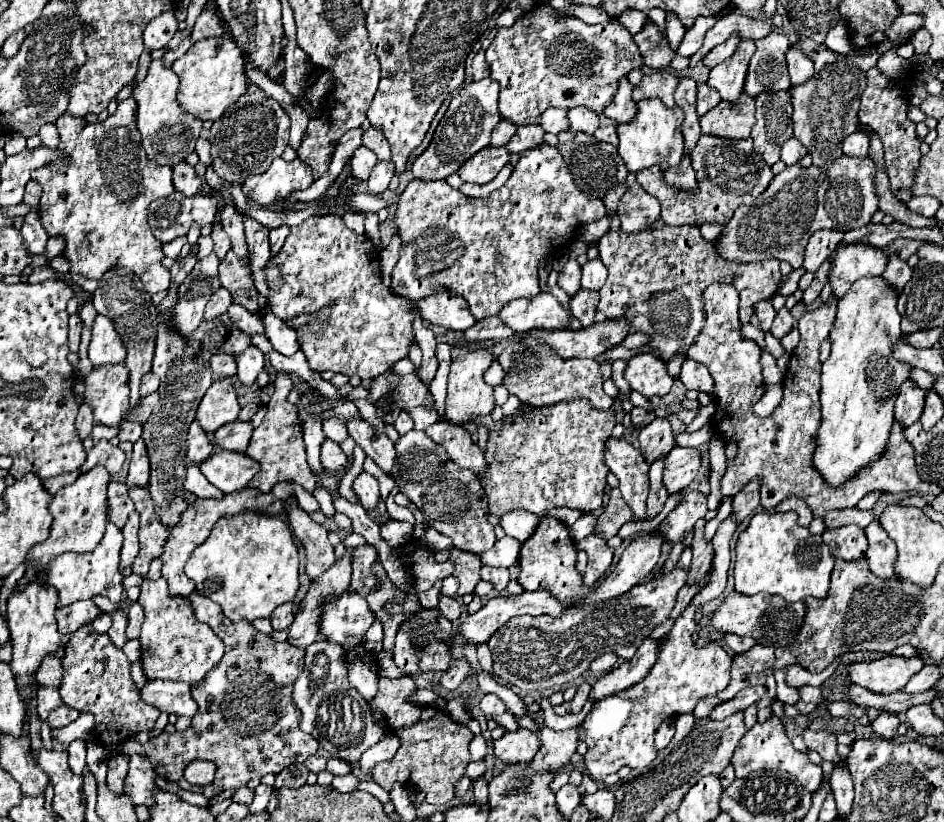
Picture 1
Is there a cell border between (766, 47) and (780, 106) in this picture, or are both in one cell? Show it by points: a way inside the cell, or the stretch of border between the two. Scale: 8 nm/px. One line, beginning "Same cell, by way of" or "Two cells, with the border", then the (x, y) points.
Two cells, with the border (755, 98), (758, 97), (758, 95), (761, 95), (762, 93), (765, 93), (767, 91), (782, 92), (783, 90), (789, 90)

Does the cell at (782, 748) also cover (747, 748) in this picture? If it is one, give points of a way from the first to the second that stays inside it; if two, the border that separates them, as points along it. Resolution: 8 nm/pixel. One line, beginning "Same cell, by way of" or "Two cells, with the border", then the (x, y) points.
Same cell, by way of (765, 752)

